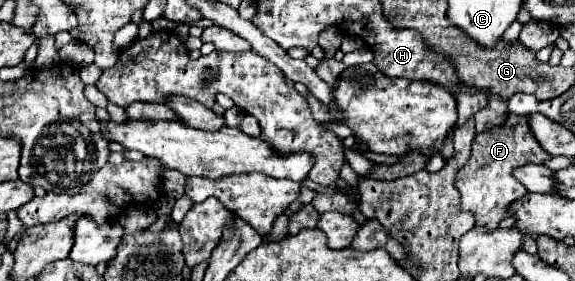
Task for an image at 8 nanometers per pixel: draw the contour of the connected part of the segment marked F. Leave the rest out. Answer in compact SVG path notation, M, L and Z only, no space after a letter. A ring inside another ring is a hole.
M508 115L502 125L478 133L472 141L472 155L456 179L462 209L476 215L476 225L494 231L498 223L508 217L508 205L528 193L526 187L512 177L512 169L526 163L542 163L548 157L550 155L534 139L528 127L528 117Z

